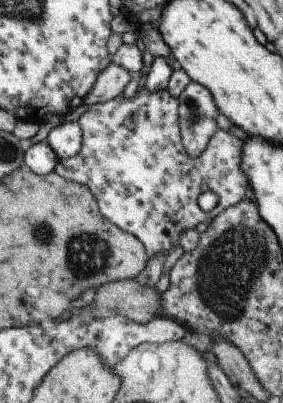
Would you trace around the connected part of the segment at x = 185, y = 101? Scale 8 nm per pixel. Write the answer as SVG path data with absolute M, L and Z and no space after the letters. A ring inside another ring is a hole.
M190 82L177 98L181 140L189 156L199 156L215 132L219 109L210 91Z

